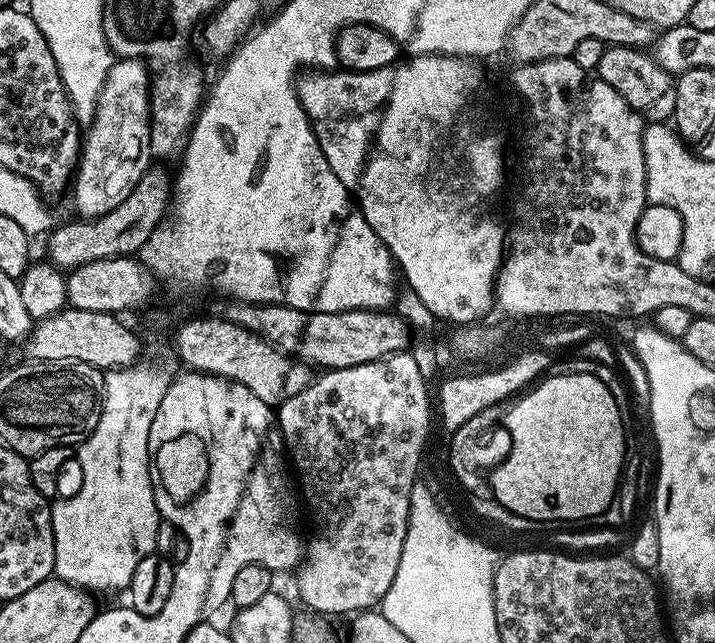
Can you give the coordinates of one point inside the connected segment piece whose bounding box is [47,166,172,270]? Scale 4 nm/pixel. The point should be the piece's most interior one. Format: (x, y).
(120, 232)

